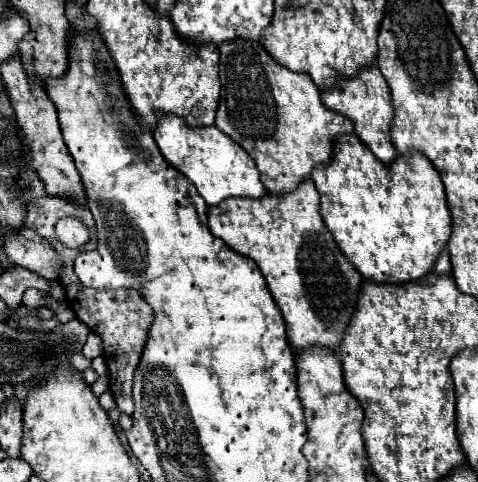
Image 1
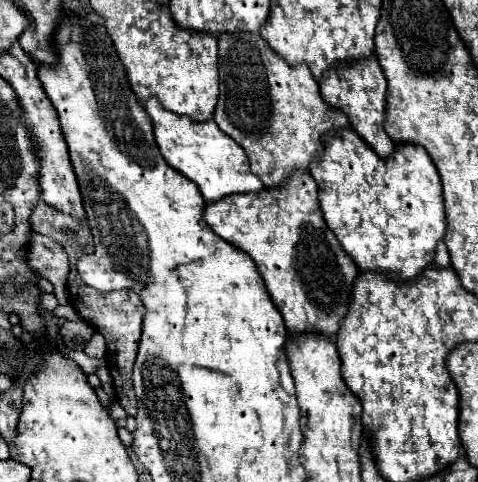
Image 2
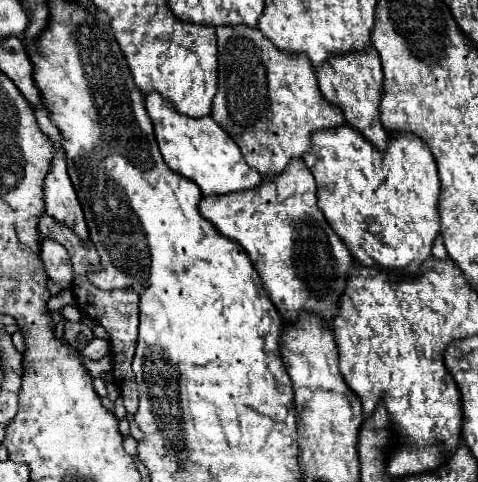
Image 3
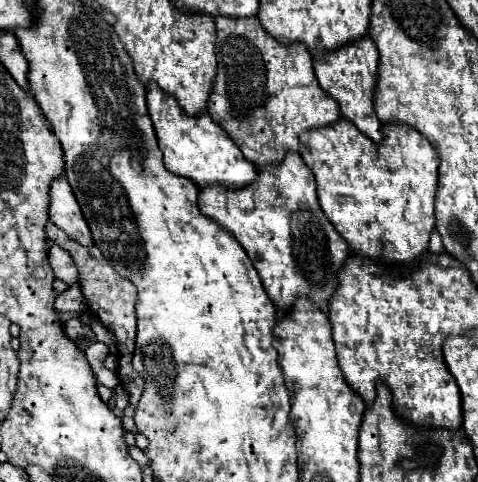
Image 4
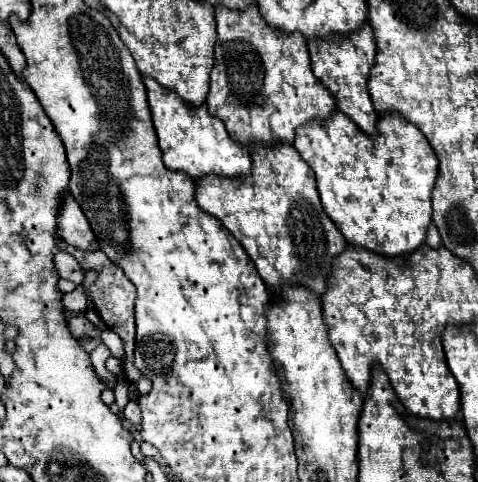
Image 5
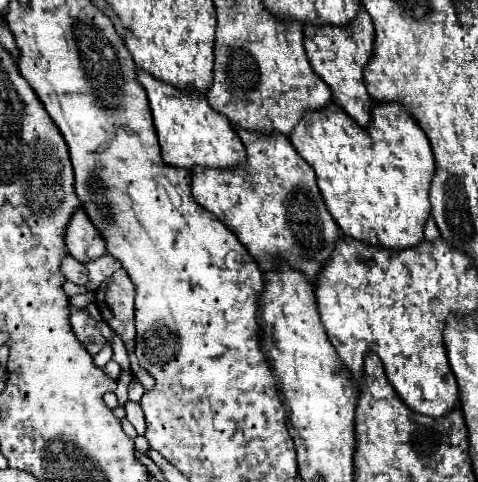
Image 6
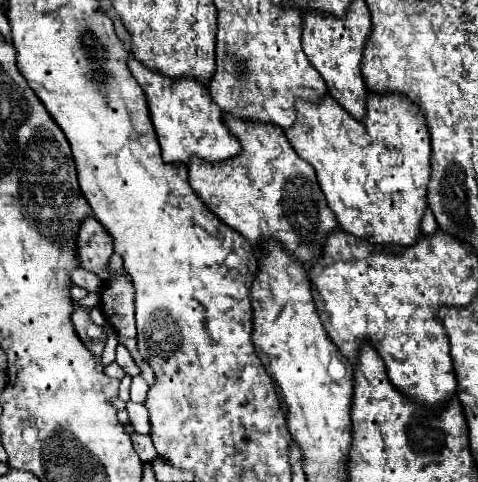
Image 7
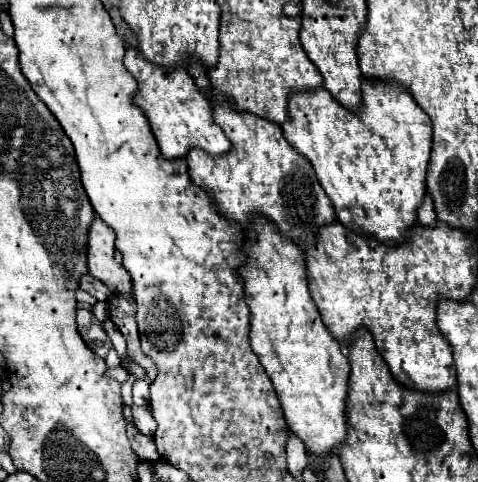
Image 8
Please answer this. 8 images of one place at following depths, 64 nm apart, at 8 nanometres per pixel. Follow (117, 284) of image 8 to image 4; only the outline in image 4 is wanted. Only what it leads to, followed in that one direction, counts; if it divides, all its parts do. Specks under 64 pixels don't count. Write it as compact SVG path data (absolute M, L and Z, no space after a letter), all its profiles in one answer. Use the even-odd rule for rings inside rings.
M66 178L54 180L50 188L50 220L82 246L94 246L90 228L80 212L80 206Z

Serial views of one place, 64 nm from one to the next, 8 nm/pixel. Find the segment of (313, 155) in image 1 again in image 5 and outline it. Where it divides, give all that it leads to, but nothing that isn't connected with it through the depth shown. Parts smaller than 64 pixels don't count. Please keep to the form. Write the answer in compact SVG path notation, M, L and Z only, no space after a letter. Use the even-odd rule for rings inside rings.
M222 4L216 6L216 22L218 22L218 40L214 48L214 68L210 74L210 92L206 98L210 114L224 120L230 136L240 144L276 144L276 142L292 142L296 126L306 124L312 118L328 118L336 108L334 96L328 88L312 74L310 56L306 48L306 38L300 32L286 34L282 30L270 28L258 6L250 6L246 10L230 10Z

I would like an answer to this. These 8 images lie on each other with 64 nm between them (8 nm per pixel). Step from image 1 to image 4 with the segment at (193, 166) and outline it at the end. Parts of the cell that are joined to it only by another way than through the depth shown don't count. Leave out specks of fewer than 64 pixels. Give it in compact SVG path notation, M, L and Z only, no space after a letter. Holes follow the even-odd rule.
M154 82L148 84L146 102L148 102L150 118L154 122L160 150L164 154L164 166L170 172L186 176L186 178L194 180L198 186L220 182L226 186L242 188L256 178L256 166L252 166L244 158L240 148L236 148L236 144L232 144L232 138L206 112L202 112L198 116L188 116L178 106L176 98L162 92Z

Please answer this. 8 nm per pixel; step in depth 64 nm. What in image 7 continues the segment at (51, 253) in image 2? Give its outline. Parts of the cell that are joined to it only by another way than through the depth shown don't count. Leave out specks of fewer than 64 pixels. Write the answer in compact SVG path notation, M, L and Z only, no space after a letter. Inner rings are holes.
M76 268L72 272L72 282L78 284L80 288L86 288L88 292L96 292L96 294L100 294L102 288L104 288L102 280L96 274L92 274L92 272L84 270L84 268Z

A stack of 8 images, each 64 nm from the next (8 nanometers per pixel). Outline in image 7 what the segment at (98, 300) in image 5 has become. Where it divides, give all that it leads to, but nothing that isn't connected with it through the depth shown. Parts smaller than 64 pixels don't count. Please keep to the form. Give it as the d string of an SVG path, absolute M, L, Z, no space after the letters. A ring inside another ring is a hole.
M122 270L114 280L104 284L104 290L100 294L100 308L104 318L110 322L110 326L118 332L120 344L128 348L136 364L142 368L142 378L152 386L154 384L154 372L148 366L148 362L138 354L136 348L136 324L134 324L134 286L126 272Z

